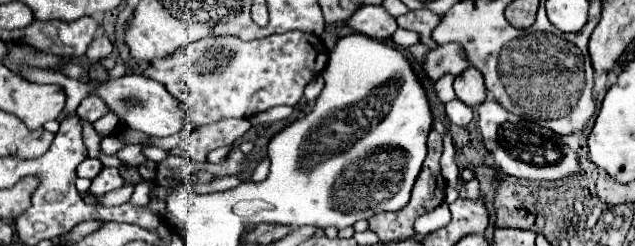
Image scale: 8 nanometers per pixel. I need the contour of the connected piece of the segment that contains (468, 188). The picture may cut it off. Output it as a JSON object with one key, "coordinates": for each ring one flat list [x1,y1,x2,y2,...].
{"coordinates":[[472,179,468,183,464,183,460,187,460,197,462,199,480,199,480,191,478,191,478,181]]}

